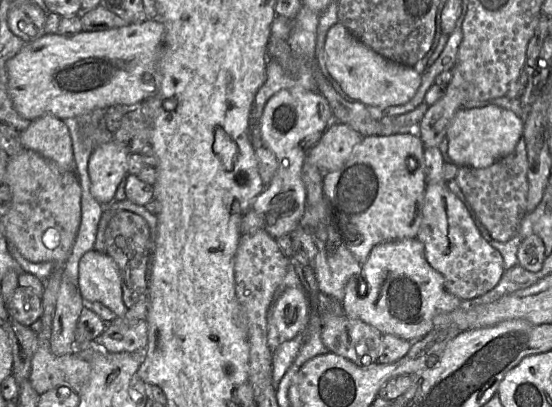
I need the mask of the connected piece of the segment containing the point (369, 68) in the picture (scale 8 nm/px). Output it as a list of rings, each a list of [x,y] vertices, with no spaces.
[[[342,23],[327,32],[325,64],[330,75],[353,101],[365,106],[389,107],[408,102],[421,84],[421,75],[413,67],[386,59],[356,38]]]

